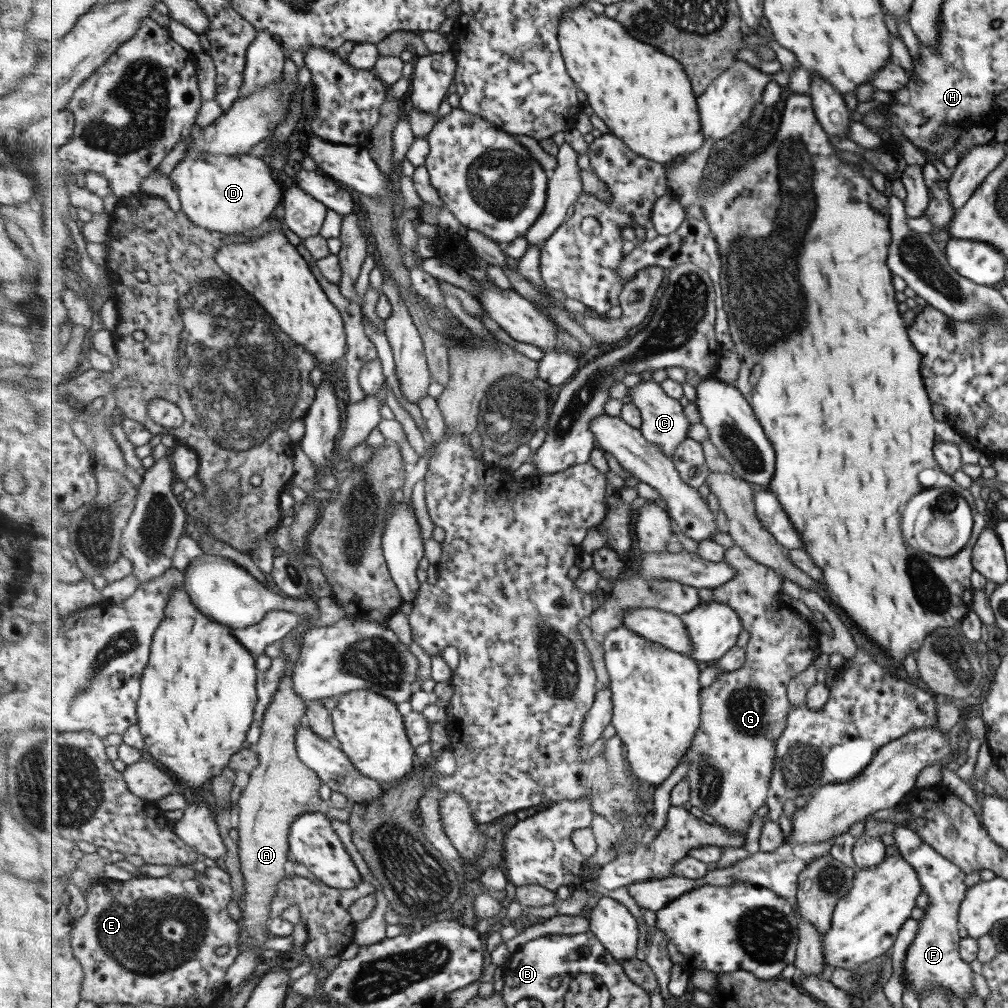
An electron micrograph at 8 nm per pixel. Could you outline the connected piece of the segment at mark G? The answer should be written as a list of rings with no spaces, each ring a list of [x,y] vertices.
[[[737,544],[727,549],[723,561],[737,569],[737,576],[723,586],[713,589],[713,600],[728,604],[739,613],[744,629],[751,633],[751,641],[746,646],[746,663],[740,669],[718,675],[711,685],[701,691],[703,718],[699,734],[695,736],[692,748],[684,753],[684,759],[680,762],[690,765],[684,780],[690,785],[690,804],[693,810],[709,814],[719,825],[746,835],[751,820],[757,818],[755,812],[767,803],[775,768],[776,742],[788,728],[788,715],[792,704],[787,698],[787,686],[795,678],[796,672],[809,668],[815,638],[811,634],[809,622],[779,599],[783,577],[779,576],[774,568],[752,559]]]

